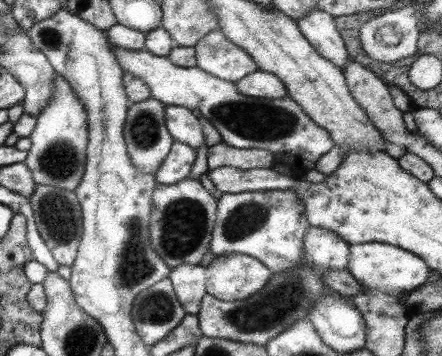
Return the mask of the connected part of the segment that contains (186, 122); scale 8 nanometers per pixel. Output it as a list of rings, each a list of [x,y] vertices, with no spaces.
[[[165,105],[164,119],[167,132],[175,142],[182,142],[194,149],[204,144],[201,125],[191,110],[177,105]]]

